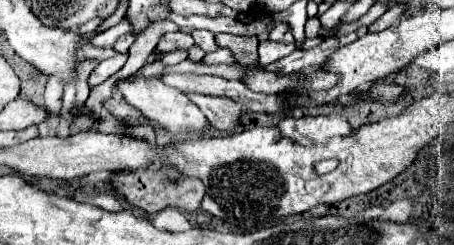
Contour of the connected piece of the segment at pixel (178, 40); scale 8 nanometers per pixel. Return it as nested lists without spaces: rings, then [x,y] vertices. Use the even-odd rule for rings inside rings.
[[[182,32],[166,33],[162,35],[160,42],[156,46],[163,53],[181,48],[188,50],[195,43],[193,37]]]

